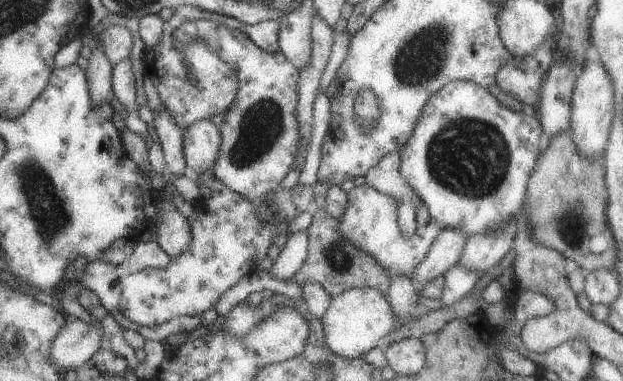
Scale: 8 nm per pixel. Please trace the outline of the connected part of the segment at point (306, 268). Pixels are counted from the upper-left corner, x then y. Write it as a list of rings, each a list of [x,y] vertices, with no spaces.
[[[318,203],[311,209],[311,222],[305,229],[307,256],[298,271],[291,277],[299,286],[302,282],[321,285],[333,298],[352,288],[374,288],[385,293],[389,286],[387,273],[373,260],[372,256],[344,241],[339,232],[338,220],[333,218]]]

